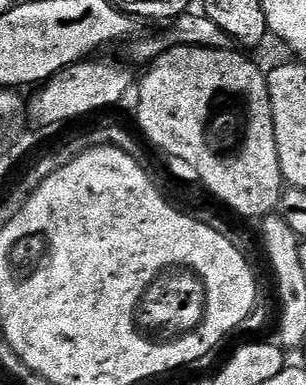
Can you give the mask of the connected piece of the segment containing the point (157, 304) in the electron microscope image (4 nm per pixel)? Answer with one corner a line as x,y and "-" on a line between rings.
185,261
161,265
161,269
145,281
145,289
137,293
133,313
129,313
133,333
137,333
145,345
157,345
157,349
161,349
161,345
177,345
177,341
201,333
205,321
209,321
209,281
205,281
205,273
201,273
197,265
185,265

